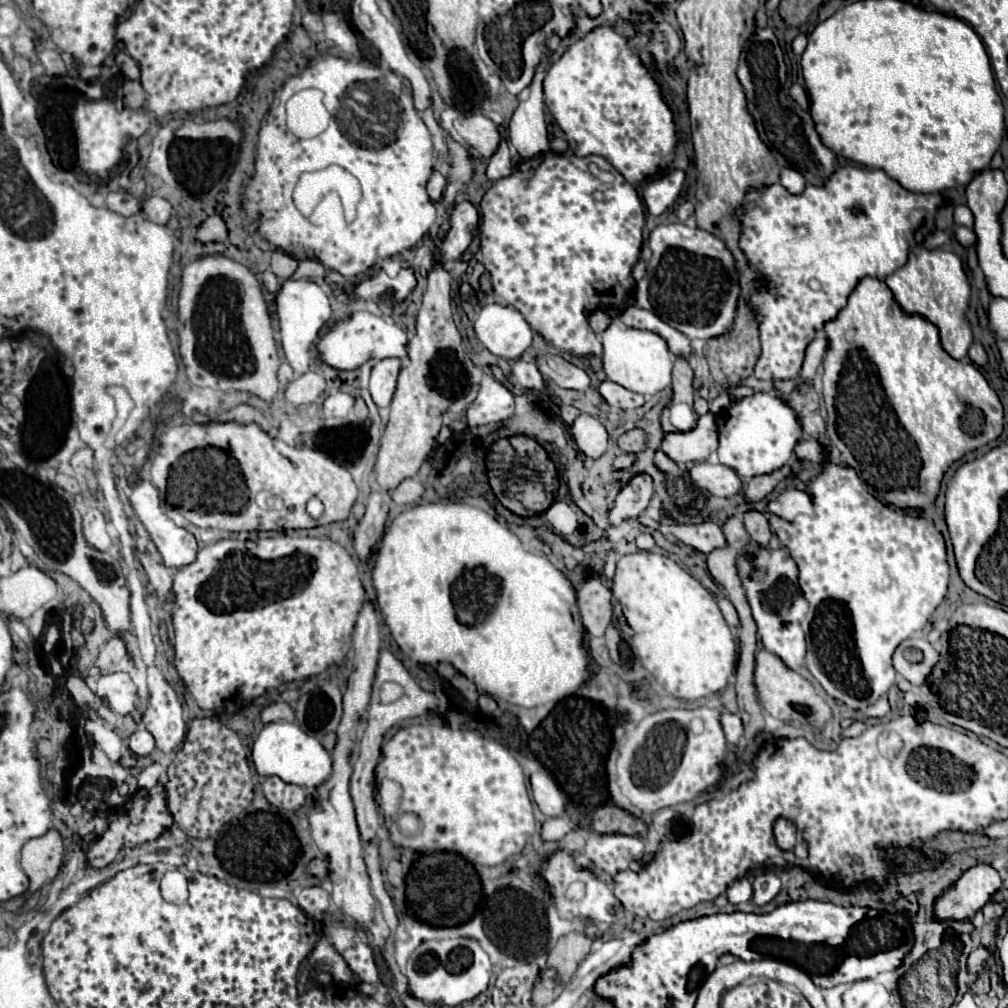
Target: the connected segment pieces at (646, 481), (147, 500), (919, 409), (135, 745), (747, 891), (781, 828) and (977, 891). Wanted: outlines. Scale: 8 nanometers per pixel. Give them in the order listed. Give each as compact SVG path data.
M637 475L633 477L619 493L615 507L609 511L607 523L611 527L625 523L627 519L637 519L645 507L649 505L653 495L653 485L651 485L651 477L649 475Z
M147 479L139 481L139 483L131 489L129 501L131 501L137 517L141 519L141 523L143 523L145 529L149 531L149 535L151 535L151 539L153 539L153 543L155 543L157 551L161 553L161 557L163 557L163 561L165 561L167 567L171 567L171 569L181 569L181 565L191 565L191 563L195 561L197 551L199 551L197 539L195 539L189 531L185 531L183 527L177 527L177 525L163 513L163 509L161 509L161 499L159 499L159 493L157 493L157 487L155 487L155 485L151 485Z
M863 277L857 283L857 289L849 295L845 309L841 309L833 321L823 325L823 335L827 339L821 377L823 403L827 411L825 437L829 437L831 447L841 453L841 461L853 467L883 503L903 509L923 509L931 505L947 467L967 451L983 447L1001 435L1003 407L983 373L971 361L949 357L941 345L939 329L921 315L905 313L901 305L897 305L885 281Z
M139 729L135 731L131 737L129 737L129 749L135 753L135 755L149 755L153 753L155 749L155 741L153 741L153 735L145 729Z
M741 879L741 881L735 881L729 889L727 889L727 897L733 905L739 905L739 903L747 903L753 899L753 885L749 883L749 879Z
M777 819L773 833L775 833L777 847L781 851L791 851L795 847L795 843L797 843L797 829L795 829L795 825L791 821Z
M975 865L965 871L933 903L935 921L971 921L975 913L999 891L1001 879L989 865Z

